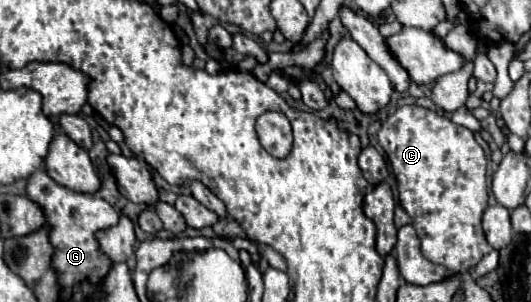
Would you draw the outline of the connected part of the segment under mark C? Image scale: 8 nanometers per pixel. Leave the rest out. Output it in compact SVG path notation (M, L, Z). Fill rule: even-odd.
M417 105L399 107L387 121L381 125L377 133L379 145L390 164L399 189L399 203L413 219L413 227L421 239L423 255L453 273L471 271L483 255L487 255L493 247L487 243L485 233L481 229L481 215L487 205L489 181L487 181L487 157L481 145L475 141L473 131L455 125L451 119Z

